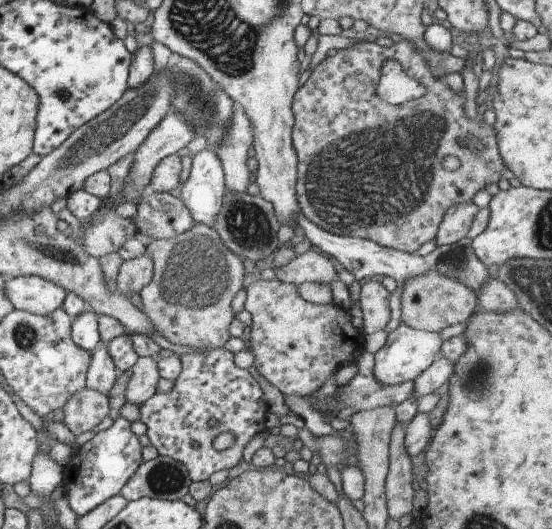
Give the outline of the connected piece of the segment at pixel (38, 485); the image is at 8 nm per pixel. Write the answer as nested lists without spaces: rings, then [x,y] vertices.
[[[38,449],[28,479],[31,493],[35,493],[41,499],[49,499],[51,491],[62,481],[65,470],[66,468],[60,467],[49,457],[48,451]]]

